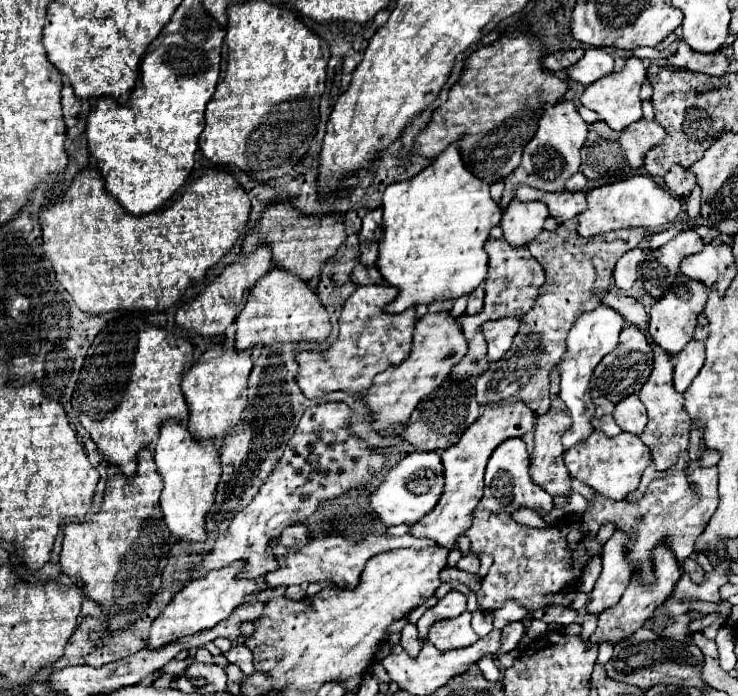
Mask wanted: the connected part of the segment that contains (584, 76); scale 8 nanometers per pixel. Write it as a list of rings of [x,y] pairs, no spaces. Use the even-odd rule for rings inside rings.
[[[588,49],[586,55],[568,69],[568,75],[578,83],[590,85],[600,77],[612,73],[612,67],[614,59],[608,53],[604,53],[602,49]]]

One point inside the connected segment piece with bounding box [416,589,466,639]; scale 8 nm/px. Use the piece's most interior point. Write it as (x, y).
(454, 603)

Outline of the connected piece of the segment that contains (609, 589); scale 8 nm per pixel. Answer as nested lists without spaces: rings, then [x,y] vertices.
[[[616,529],[614,535],[606,541],[602,559],[604,569],[592,589],[588,613],[602,613],[604,609],[616,605],[616,601],[622,597],[624,589],[628,587],[628,581],[632,577],[632,563],[628,561],[628,545],[630,533],[624,533],[622,529]]]

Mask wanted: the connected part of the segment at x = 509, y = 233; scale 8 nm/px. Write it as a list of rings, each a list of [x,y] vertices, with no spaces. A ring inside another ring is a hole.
[[[512,201],[500,221],[504,239],[512,247],[524,247],[544,231],[544,221],[548,219],[548,207],[540,201]]]

